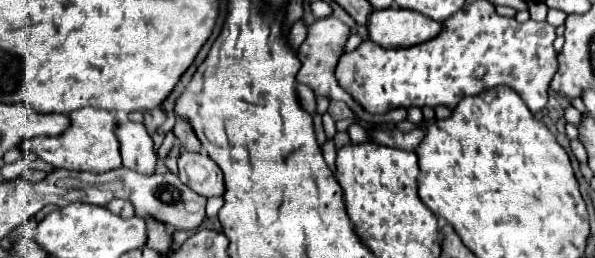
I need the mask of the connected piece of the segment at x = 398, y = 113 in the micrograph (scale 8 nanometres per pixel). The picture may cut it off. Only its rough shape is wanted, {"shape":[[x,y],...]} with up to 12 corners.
{"shape":[[334,16],[308,26],[298,48],[298,82],[346,102],[364,122],[406,120],[406,108],[372,116],[334,68],[350,28]]}

